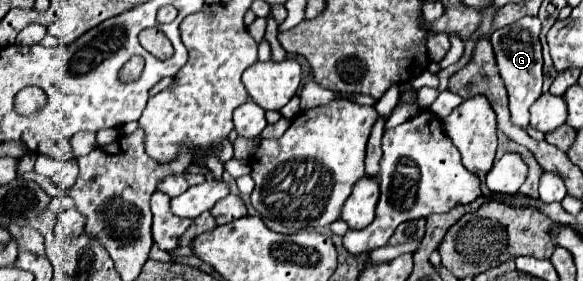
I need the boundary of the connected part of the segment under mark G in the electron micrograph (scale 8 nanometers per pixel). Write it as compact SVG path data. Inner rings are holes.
M524 16L524 18L516 20L514 24L508 24L500 30L496 30L490 36L494 54L496 54L496 62L498 62L498 70L506 84L506 90L508 90L512 122L516 126L520 126L522 130L526 130L530 124L528 108L542 94L542 78L544 76L542 76L542 48L540 48L538 34L540 34L540 20L536 16Z

